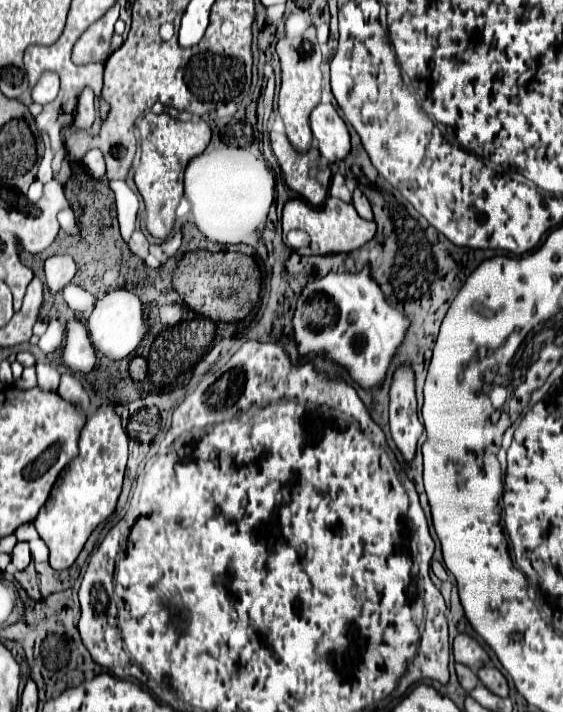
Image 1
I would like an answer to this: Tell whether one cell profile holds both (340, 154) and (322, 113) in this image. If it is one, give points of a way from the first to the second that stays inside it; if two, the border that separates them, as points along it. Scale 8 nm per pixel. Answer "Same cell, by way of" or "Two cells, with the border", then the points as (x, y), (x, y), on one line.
Same cell, by way of (339, 139), (327, 128)

